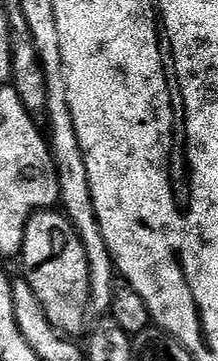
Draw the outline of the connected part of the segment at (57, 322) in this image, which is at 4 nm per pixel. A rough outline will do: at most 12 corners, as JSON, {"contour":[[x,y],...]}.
{"contour":[[38,210],[19,261],[59,333],[84,331],[85,245],[64,213]]}

